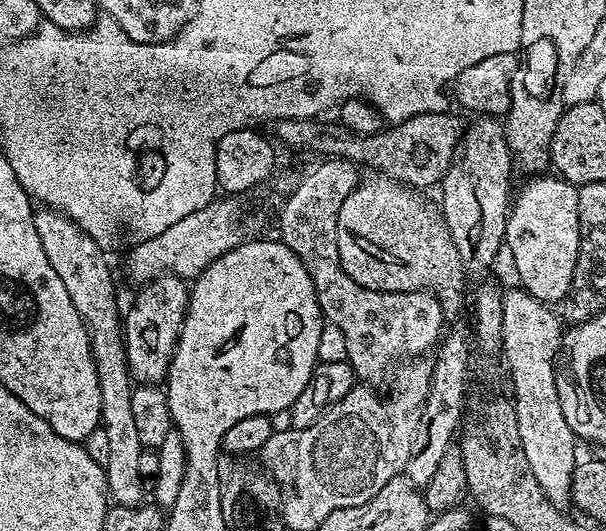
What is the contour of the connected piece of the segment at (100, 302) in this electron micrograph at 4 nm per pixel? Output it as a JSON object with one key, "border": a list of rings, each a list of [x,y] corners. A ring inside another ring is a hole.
{"border":[[[42,206],[35,211],[34,221],[36,234],[40,234],[40,246],[44,246],[44,254],[48,262],[52,262],[52,270],[56,270],[60,282],[64,282],[64,290],[68,290],[68,298],[72,298],[72,306],[76,306],[76,314],[80,314],[90,335],[90,349],[96,362],[100,386],[100,427],[104,434],[108,434],[108,458],[104,467],[109,495],[115,505],[137,508],[144,500],[144,481],[139,469],[140,456],[144,449],[132,414],[135,385],[128,370],[124,316],[120,308],[118,312],[118,296],[114,293],[114,276],[110,273],[110,264],[102,253],[105,252],[103,245],[97,244],[63,212]]]}

